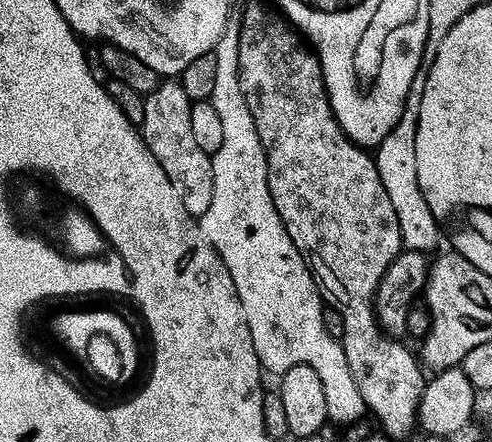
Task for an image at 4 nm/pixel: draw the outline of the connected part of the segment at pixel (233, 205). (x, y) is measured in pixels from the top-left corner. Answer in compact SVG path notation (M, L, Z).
M239 16L228 18L228 25L216 44L215 54L218 68L214 78L214 91L211 95L214 111L218 111L222 123L222 147L211 154L212 170L214 171L214 199L210 203L210 211L198 218L202 235L218 251L222 263L226 263L226 271L230 271L230 279L234 279L234 287L238 291L238 299L242 299L242 311L246 315L246 323L250 327L250 339L254 339L254 351L258 355L261 366L275 375L283 375L290 367L305 365L314 367L318 379L322 379L322 387L326 391L326 407L329 422L337 426L348 425L360 416L365 416L364 400L354 387L354 375L350 375L350 363L346 363L344 346L327 333L323 326L322 294L312 276L307 261L294 247L290 235L286 235L286 227L282 227L282 219L278 219L278 211L274 211L274 203L270 199L268 186L268 160L262 147L262 139L258 139L258 127L254 127L254 115L250 115L250 107L246 107L246 95L242 95L242 87L238 79L238 35L240 34Z

